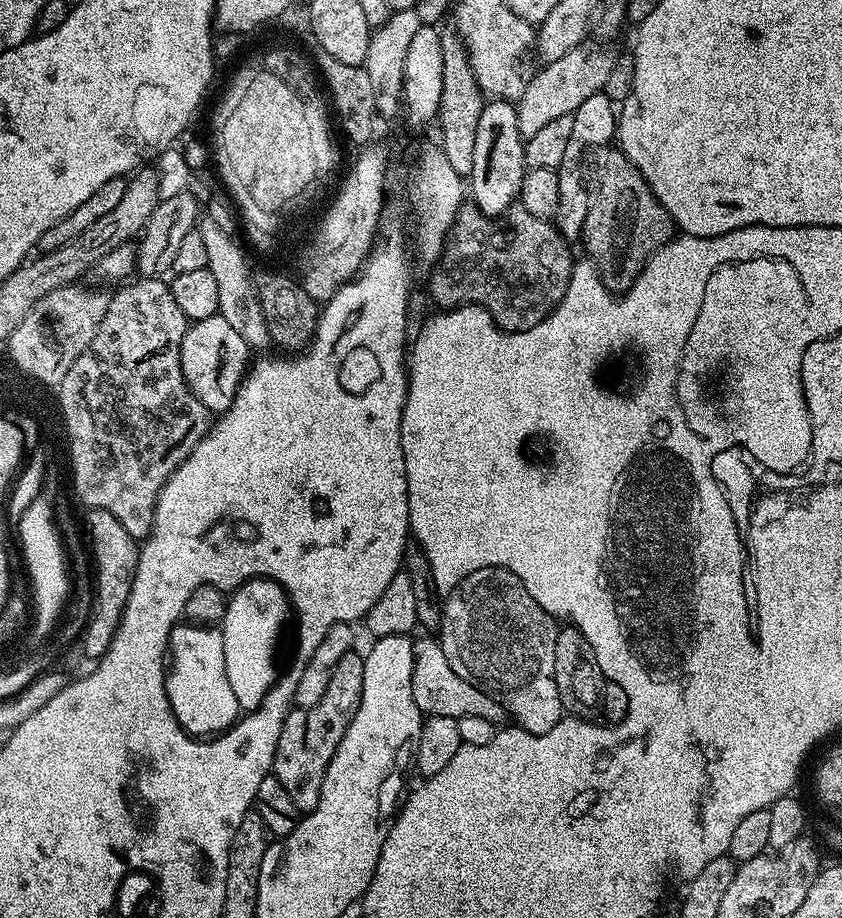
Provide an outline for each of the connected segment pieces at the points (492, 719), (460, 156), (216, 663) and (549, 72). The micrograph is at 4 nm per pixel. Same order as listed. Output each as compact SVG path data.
M424 636L412 645L414 650L414 676L412 677L412 702L425 716L441 716L442 718L466 718L466 714L486 718L486 722L500 726L505 723L504 707L490 694L478 690L466 678L458 678L454 670L450 670L450 662L446 654L442 654L439 639Z
M448 26L445 32L439 33L442 50L442 98L440 99L440 139L438 145L444 160L462 178L471 177L474 170L474 141L478 134L478 118L486 103L486 94L478 86L478 78L470 66L470 58L462 38L455 27Z
M177 623L168 636L170 667L165 675L167 698L180 728L194 738L206 738L227 731L240 709L226 674L224 640L216 626Z
M585 42L580 47L570 50L570 54L562 54L558 62L550 62L541 67L536 77L529 79L524 85L524 92L515 101L518 114L518 130L524 137L533 136L541 126L546 126L553 118L562 118L562 114L572 114L590 98L590 94L604 91L606 78L610 74L610 66L614 66L616 56L608 48L600 44Z

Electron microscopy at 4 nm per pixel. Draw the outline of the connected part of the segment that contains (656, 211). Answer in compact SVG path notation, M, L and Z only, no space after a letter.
M601 147L598 155L600 157L597 158L596 164L600 167L600 185L594 188L594 195L588 206L582 245L584 244L585 250L588 251L585 252L587 259L591 260L600 271L600 281L610 291L622 294L640 277L650 257L677 235L678 229L672 220L672 215L650 190L646 178L642 178L642 174L625 158L619 147Z

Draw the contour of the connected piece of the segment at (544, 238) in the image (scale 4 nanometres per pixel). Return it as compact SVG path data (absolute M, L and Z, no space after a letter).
M514 203L508 211L499 218L488 216L475 206L461 207L448 231L448 239L439 249L440 261L428 280L428 292L440 310L460 308L464 304L477 304L485 308L497 328L505 332L521 332L530 330L544 321L551 312L562 302L572 277L574 255L570 249L569 241L556 229L552 220L534 218L530 210L521 204Z

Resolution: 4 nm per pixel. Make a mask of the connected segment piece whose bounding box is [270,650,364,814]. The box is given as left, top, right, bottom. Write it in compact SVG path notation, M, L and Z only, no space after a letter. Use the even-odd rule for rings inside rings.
M356 650L348 652L338 666L334 666L334 674L330 674L330 686L326 686L326 694L322 694L316 705L309 708L293 707L284 720L270 772L278 778L278 782L282 782L301 814L312 812L314 806L318 806L322 778L326 778L326 766L330 766L330 758L334 758L334 750L338 750L354 714L358 714L363 681L363 655Z

